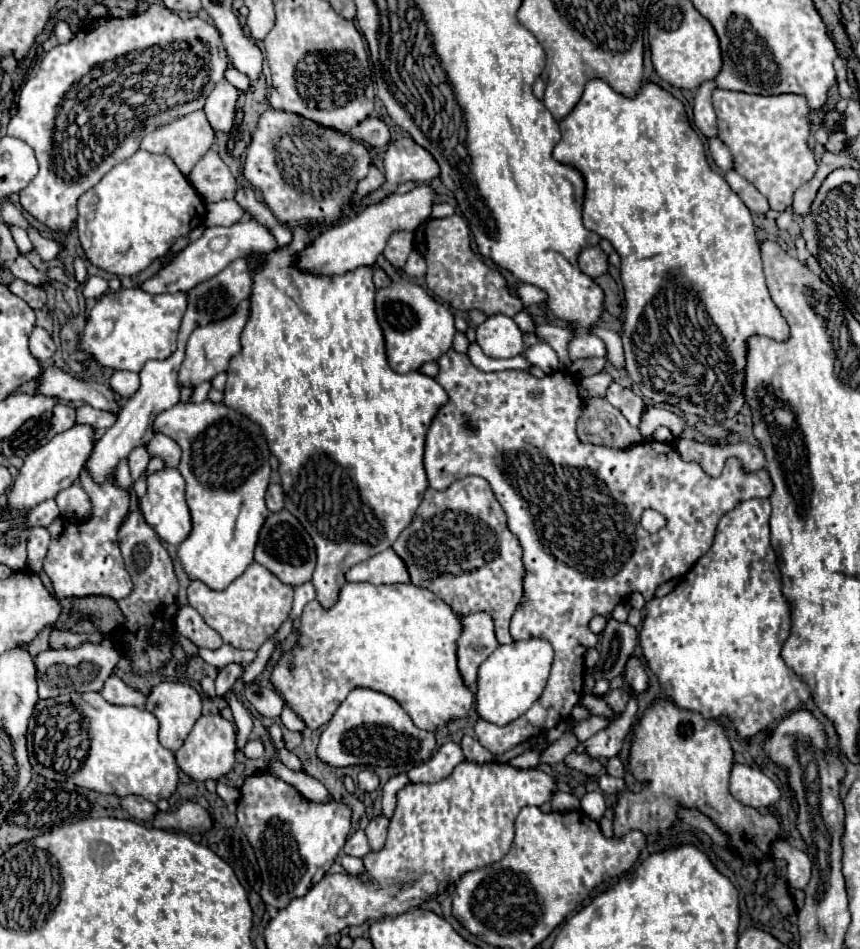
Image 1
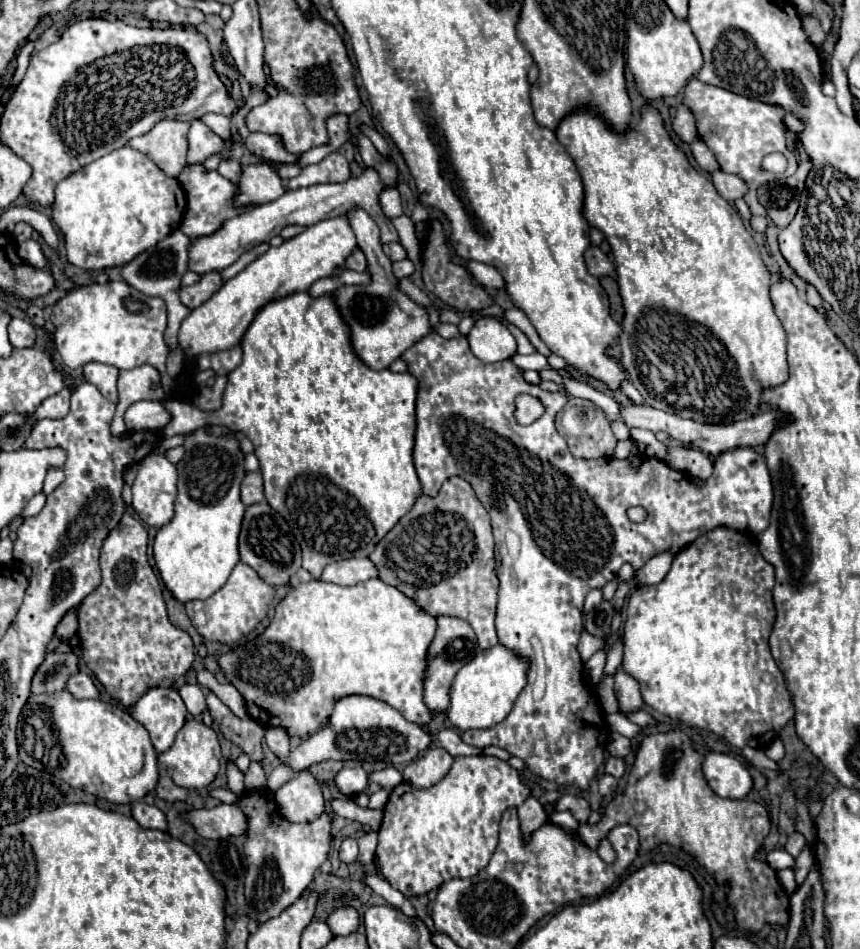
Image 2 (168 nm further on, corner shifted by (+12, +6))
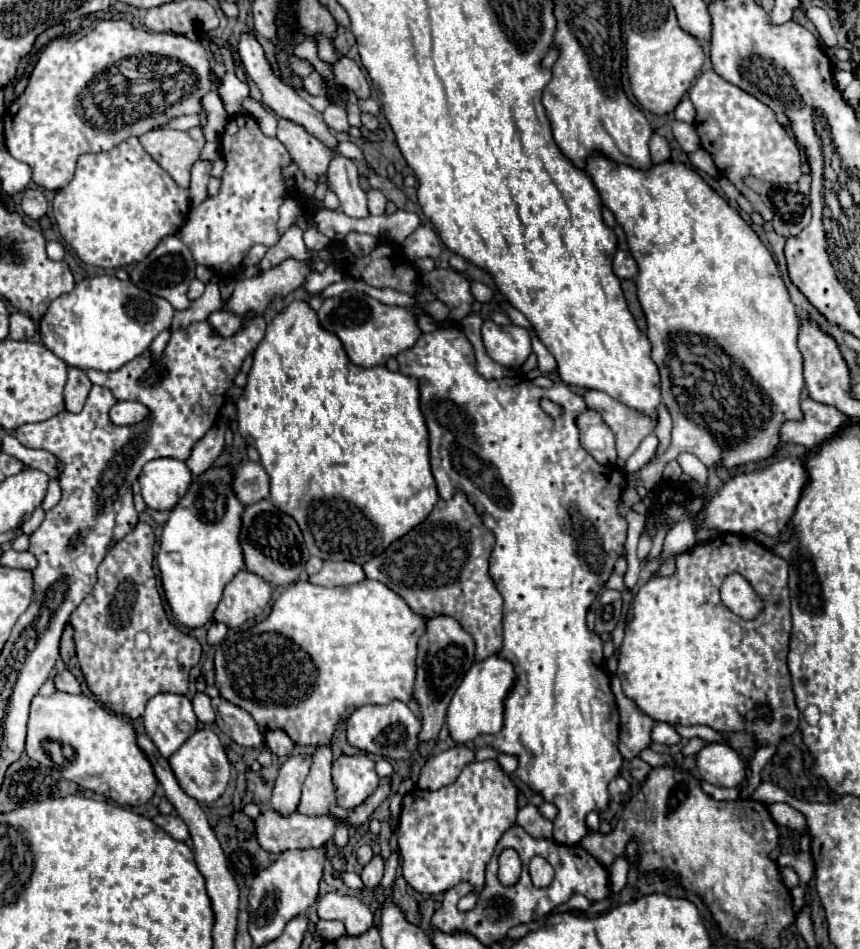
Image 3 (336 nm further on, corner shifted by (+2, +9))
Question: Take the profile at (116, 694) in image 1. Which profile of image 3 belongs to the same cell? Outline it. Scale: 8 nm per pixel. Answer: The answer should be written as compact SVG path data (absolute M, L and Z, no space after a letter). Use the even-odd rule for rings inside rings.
M67 668L55 672L53 680L55 680L55 688L61 690L61 692L69 692L69 694L79 694L81 692L81 684L77 682L77 678Z

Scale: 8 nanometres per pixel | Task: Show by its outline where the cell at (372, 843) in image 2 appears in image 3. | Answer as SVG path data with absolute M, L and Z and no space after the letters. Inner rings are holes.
M375 856L365 868L363 868L363 874L361 874L361 880L365 884L365 890L371 890L375 892L375 888L379 888L381 884L381 878L383 878L383 860L379 856Z

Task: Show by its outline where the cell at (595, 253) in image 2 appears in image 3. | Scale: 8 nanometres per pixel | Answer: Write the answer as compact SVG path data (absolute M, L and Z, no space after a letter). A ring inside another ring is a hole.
M617 250L617 252L615 252L613 272L615 272L615 276L621 278L621 280L627 280L627 278L637 276L639 268L637 268L637 264L635 264L631 252L625 252L625 250Z

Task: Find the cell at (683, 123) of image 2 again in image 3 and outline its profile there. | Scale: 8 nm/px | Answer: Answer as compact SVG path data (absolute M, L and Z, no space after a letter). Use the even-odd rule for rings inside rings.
M673 122L671 128L673 128L673 136L677 138L683 152L691 154L691 152L699 150L699 136L697 136L697 132L695 132L695 128L691 124Z

